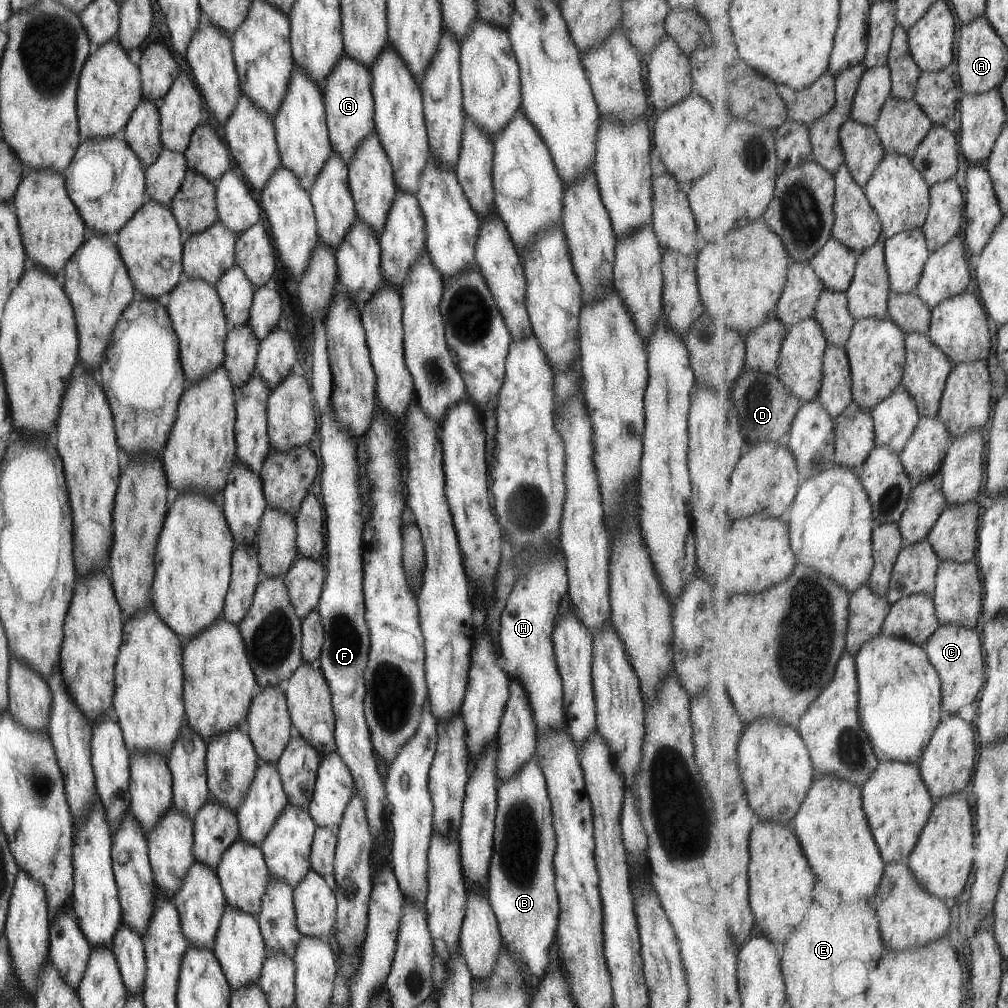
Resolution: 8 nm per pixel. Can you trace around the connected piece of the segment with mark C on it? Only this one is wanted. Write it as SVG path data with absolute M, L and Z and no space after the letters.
M945 624L927 640L925 650L942 679L944 713L958 714L965 706L973 704L985 684L984 644L979 634L970 627Z

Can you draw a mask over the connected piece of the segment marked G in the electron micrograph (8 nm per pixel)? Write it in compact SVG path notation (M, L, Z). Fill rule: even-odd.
M341 54L339 60L335 60L335 66L331 66L331 72L322 81L320 90L330 150L339 154L339 158L343 158L343 162L347 165L351 160L351 154L355 152L355 146L365 138L365 134L371 134L374 128L370 72L359 62L351 60L347 54Z

